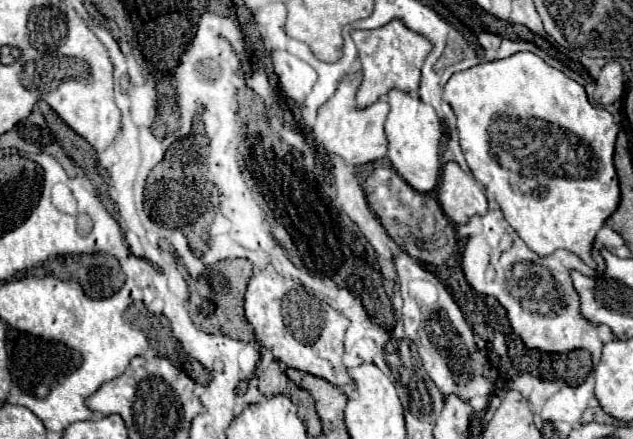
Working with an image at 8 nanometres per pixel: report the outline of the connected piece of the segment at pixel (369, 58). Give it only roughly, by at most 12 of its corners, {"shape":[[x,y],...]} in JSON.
{"shape":[[402,21],[352,31],[358,107],[390,89],[416,93],[432,49]]}

